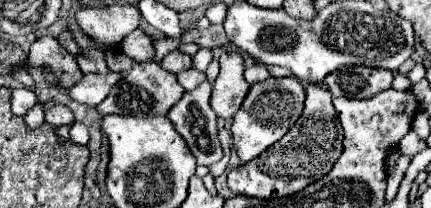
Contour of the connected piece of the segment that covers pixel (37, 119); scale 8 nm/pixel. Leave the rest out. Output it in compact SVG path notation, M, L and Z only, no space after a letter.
M39 100L27 114L25 114L25 122L31 126L31 128L37 128L45 122L45 108L43 108L43 102Z

